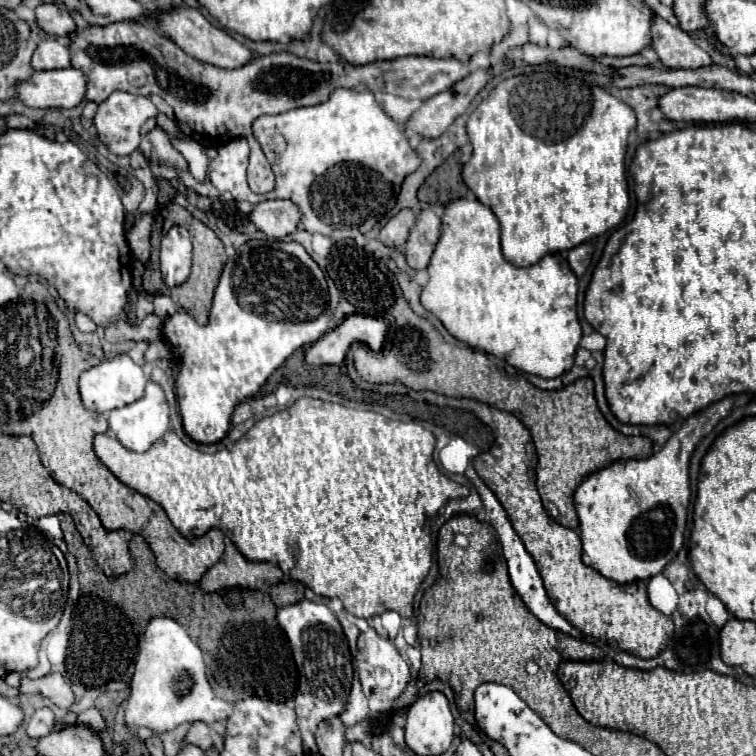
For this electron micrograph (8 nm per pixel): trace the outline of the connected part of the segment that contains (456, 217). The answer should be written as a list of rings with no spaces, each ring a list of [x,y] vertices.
[[[462,198],[444,208],[442,236],[428,264],[428,276],[430,280],[422,290],[422,306],[432,312],[454,338],[540,378],[558,378],[572,368],[582,338],[582,328],[576,316],[576,274],[562,254],[548,254],[528,268],[512,266],[502,256],[498,218],[482,202]]]

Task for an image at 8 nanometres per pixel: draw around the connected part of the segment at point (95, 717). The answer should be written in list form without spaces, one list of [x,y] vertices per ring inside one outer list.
[[[90,708],[90,710],[80,712],[76,724],[80,724],[80,726],[88,726],[88,728],[94,730],[94,732],[104,730],[104,720],[102,720],[102,716],[100,716],[100,712],[98,712],[96,708]]]

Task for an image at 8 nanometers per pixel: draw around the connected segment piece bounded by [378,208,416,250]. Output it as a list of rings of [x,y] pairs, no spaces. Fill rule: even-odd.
[[[404,208],[404,210],[400,210],[400,212],[380,230],[378,240],[384,242],[384,244],[390,246],[390,248],[402,250],[404,244],[406,244],[406,240],[408,240],[408,234],[410,234],[410,230],[412,230],[412,224],[416,224],[416,216],[414,216],[412,210]]]

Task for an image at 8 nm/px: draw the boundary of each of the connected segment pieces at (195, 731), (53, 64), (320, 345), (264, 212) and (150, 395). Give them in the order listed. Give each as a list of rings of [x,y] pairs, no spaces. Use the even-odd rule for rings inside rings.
[[[196,722],[196,724],[192,724],[192,728],[190,728],[190,732],[188,732],[184,744],[186,744],[186,742],[192,742],[192,744],[200,746],[202,750],[206,750],[210,744],[216,746],[218,750],[224,748],[222,736],[220,736],[218,732],[214,732],[214,730],[212,730],[208,724],[204,724],[204,722]]]
[[[46,38],[38,44],[32,56],[34,70],[62,70],[70,68],[70,50],[68,46],[60,44],[56,38]]]
[[[352,314],[352,316],[346,316],[338,328],[324,334],[316,344],[312,344],[306,350],[306,362],[314,366],[342,364],[348,348],[356,340],[366,340],[370,348],[378,352],[384,345],[384,336],[386,336],[384,320]]]
[[[266,200],[256,206],[250,220],[268,236],[282,240],[298,230],[302,212],[292,200]]]
[[[148,382],[146,386],[146,394],[144,398],[124,406],[124,408],[116,408],[108,414],[108,424],[110,424],[110,430],[116,434],[116,438],[120,440],[122,446],[126,446],[128,450],[134,450],[134,452],[146,452],[156,440],[160,440],[166,430],[170,428],[170,418],[168,418],[168,402],[166,402],[166,396],[164,396],[164,390],[154,384],[154,382]]]

